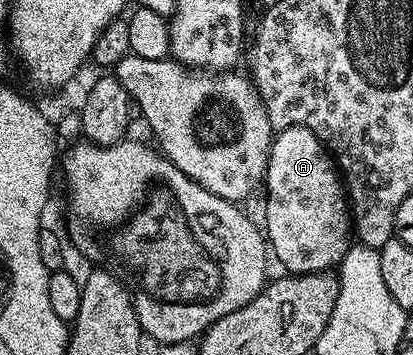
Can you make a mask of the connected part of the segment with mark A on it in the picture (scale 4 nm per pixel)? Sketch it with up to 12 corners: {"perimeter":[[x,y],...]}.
{"perimeter":[[273,135],[262,228],[285,273],[327,272],[354,236],[325,141]]}

